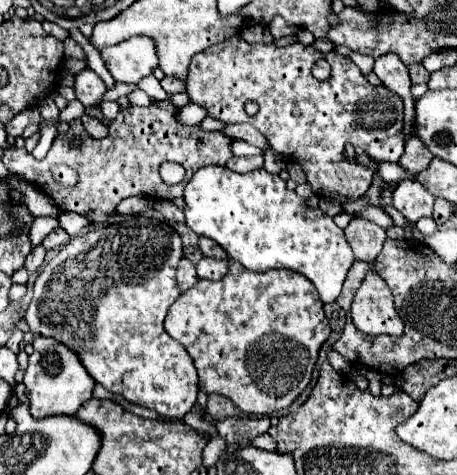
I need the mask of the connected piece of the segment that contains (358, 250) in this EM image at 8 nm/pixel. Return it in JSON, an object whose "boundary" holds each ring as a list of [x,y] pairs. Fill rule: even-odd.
{"boundary":[[[353,216],[349,226],[345,228],[345,238],[347,238],[357,260],[367,262],[367,264],[375,264],[387,234],[375,222],[369,222],[361,216]]]}

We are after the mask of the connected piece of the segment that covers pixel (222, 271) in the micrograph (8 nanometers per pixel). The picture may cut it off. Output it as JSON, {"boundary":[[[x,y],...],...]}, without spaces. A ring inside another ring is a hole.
{"boundary":[[[203,258],[197,264],[197,274],[199,278],[207,278],[207,280],[221,280],[227,274],[227,266],[231,264],[231,258],[223,258],[223,260],[215,260],[215,258]]]}

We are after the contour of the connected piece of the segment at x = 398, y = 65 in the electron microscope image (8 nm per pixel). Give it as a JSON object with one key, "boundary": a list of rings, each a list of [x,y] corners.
{"boundary":[[[383,54],[375,60],[375,74],[377,78],[387,86],[391,88],[393,92],[397,92],[407,110],[405,110],[405,140],[409,140],[409,130],[411,130],[411,118],[413,118],[413,96],[409,92],[411,88],[411,80],[409,80],[409,74],[407,74],[407,66],[399,60],[399,56],[395,54]]]}

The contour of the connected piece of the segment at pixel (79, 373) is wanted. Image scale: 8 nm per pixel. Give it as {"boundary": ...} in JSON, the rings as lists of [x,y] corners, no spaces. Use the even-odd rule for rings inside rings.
{"boundary":[[[35,336],[33,354],[29,356],[29,366],[25,370],[25,386],[29,392],[29,410],[35,420],[47,416],[75,416],[79,406],[93,396],[95,380],[85,372],[75,352],[65,348],[53,338]]]}

